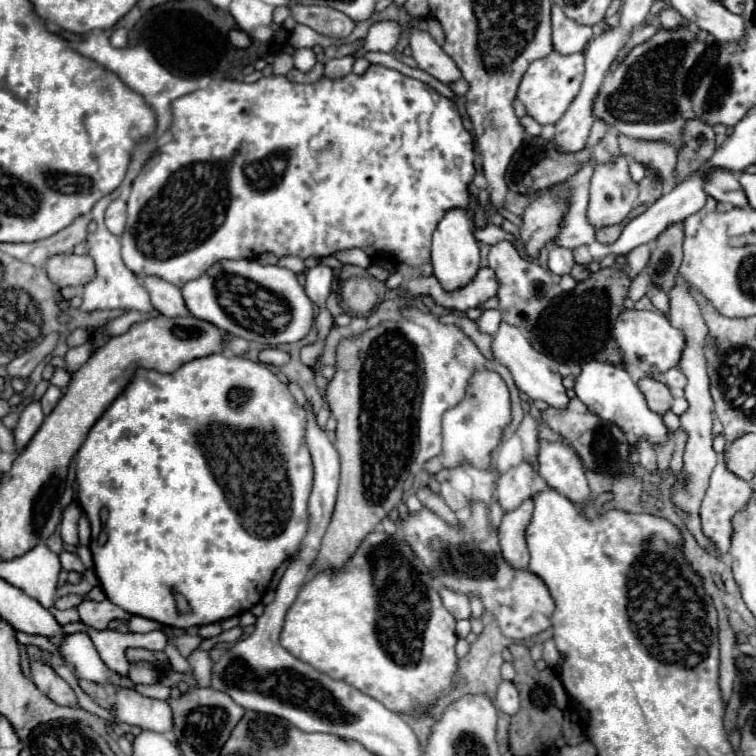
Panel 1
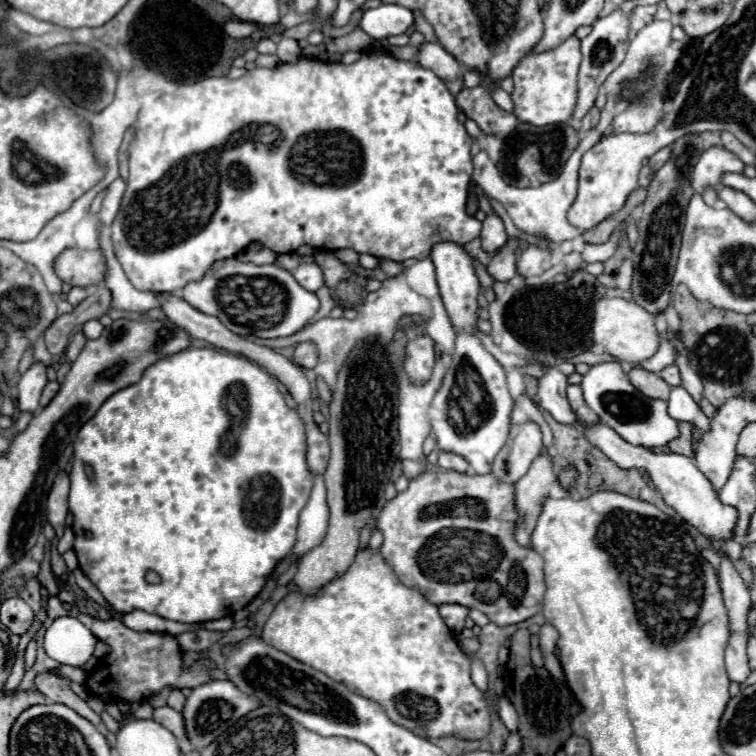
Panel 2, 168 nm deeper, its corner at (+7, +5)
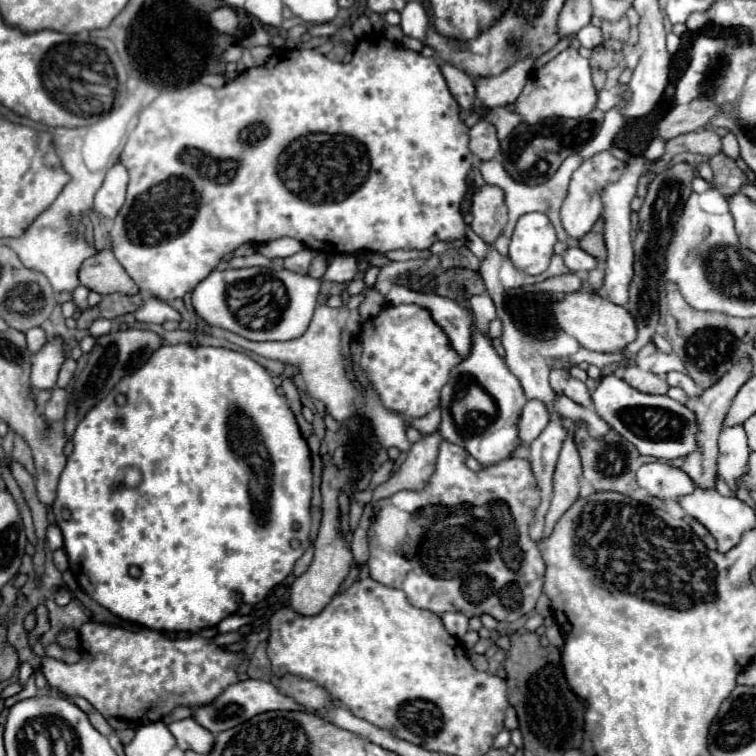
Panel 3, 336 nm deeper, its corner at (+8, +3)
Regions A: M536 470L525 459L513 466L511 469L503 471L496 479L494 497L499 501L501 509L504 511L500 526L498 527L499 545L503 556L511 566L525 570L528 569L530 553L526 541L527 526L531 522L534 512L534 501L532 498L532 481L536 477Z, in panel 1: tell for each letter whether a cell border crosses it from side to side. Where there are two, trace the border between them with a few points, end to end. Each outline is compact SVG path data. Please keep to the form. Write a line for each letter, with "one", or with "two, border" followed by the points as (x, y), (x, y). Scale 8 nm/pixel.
A: two, border (531, 497), (527, 497), (519, 505), (504, 513)

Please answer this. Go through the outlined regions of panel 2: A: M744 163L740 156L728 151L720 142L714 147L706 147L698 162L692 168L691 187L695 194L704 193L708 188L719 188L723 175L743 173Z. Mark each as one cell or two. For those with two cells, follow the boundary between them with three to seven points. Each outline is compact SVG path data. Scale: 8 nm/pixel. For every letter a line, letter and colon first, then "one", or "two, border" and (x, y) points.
A: one

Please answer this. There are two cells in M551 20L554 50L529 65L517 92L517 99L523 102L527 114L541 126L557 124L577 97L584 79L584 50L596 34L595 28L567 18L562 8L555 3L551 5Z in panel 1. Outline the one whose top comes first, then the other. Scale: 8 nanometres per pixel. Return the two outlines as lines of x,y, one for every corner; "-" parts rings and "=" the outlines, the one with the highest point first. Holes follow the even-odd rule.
555,3
551,5
552,44
560,54
584,52
588,42
595,36
595,28
577,24
567,18
562,8
=
553,50
548,56
533,61
519,84
517,99
523,102
527,114
541,126
557,124
577,97
584,79
584,52
560,54

